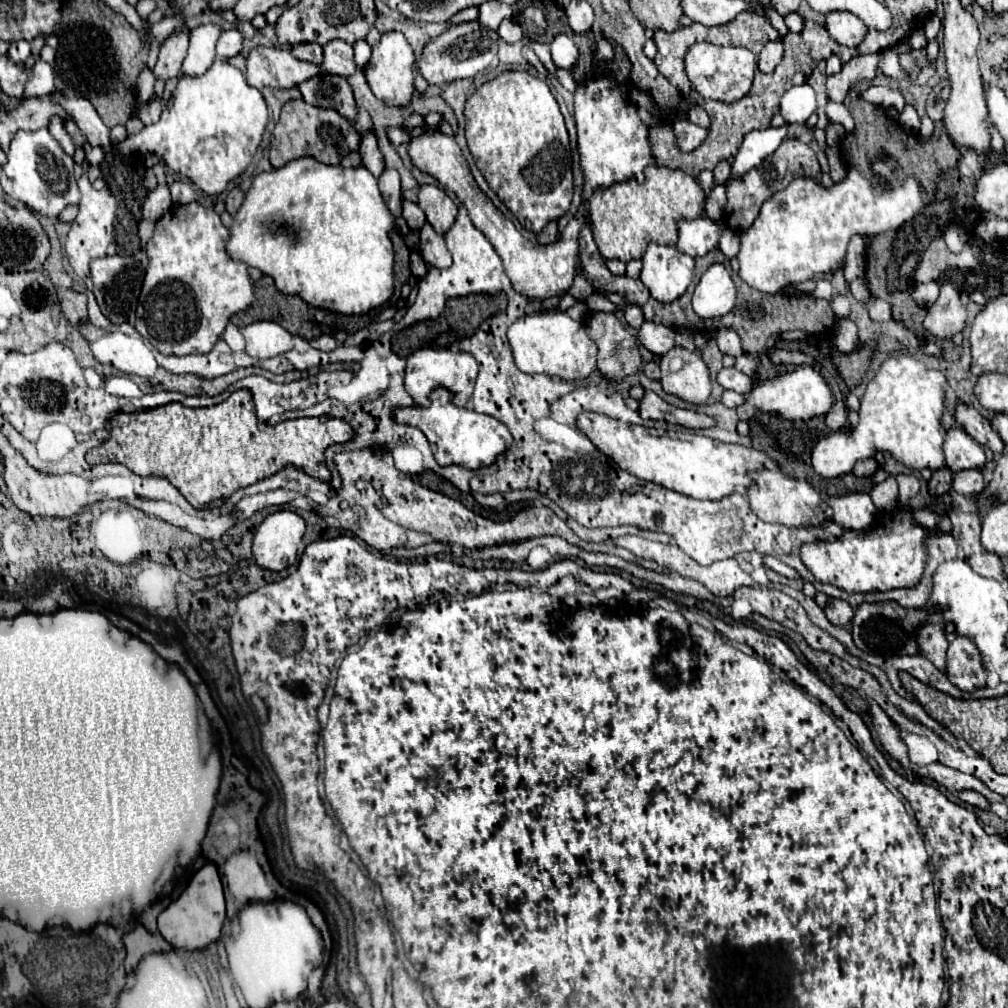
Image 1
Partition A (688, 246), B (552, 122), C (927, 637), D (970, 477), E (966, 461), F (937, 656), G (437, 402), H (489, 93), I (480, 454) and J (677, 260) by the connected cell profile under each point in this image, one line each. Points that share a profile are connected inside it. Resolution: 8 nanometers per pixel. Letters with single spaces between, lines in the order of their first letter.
A
B H
C F
D
E
G I
J

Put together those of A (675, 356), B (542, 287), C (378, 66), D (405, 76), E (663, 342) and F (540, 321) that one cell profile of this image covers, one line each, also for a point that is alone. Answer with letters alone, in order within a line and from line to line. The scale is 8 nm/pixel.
A
B
C D
E
F

